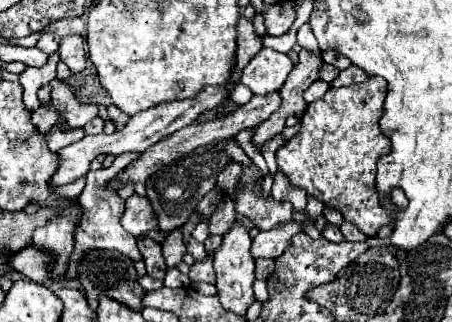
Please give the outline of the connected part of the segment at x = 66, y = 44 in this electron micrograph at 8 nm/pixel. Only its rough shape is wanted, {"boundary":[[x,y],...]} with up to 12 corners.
{"boundary":[[66,36],[60,60],[76,74],[86,68],[84,40]]}

